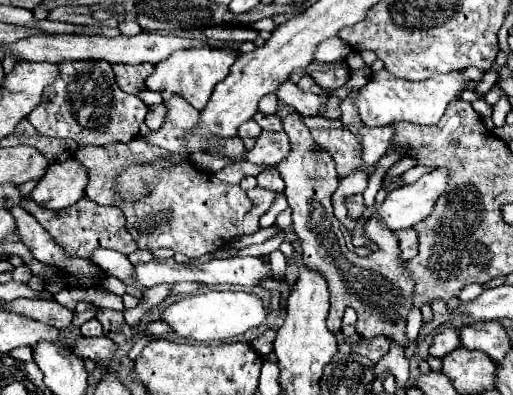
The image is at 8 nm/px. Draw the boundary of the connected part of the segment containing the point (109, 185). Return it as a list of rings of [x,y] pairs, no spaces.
[[[136,139],[136,141],[130,141],[130,143],[112,143],[112,145],[102,145],[102,147],[82,145],[82,147],[76,149],[74,159],[80,161],[80,165],[84,165],[86,171],[88,171],[88,185],[86,185],[84,193],[90,197],[90,201],[94,201],[94,203],[116,203],[116,199],[114,199],[114,181],[118,177],[118,171],[122,171],[130,165],[142,165],[142,163],[154,161],[162,155],[166,155],[164,149],[148,145],[142,139]]]

